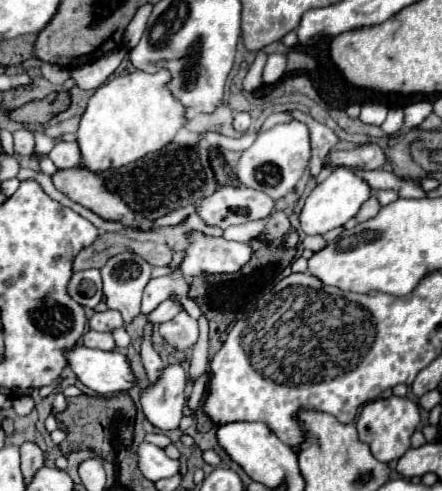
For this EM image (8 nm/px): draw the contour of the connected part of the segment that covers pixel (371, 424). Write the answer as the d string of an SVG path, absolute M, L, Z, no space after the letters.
M387 397L387 399L375 399L363 405L361 415L357 417L355 425L359 431L359 439L371 447L371 453L375 459L389 463L399 459L409 447L411 447L411 435L419 423L419 409L417 405L407 397Z

